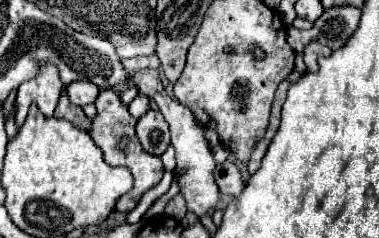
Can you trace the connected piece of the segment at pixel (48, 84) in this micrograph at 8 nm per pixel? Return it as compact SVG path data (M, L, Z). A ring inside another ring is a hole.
M44 64L40 74L32 80L26 80L18 86L18 94L16 94L16 126L20 128L26 120L28 108L30 104L36 104L38 110L50 118L56 104L58 104L58 96L62 92L64 84L58 78L58 70L52 64Z

